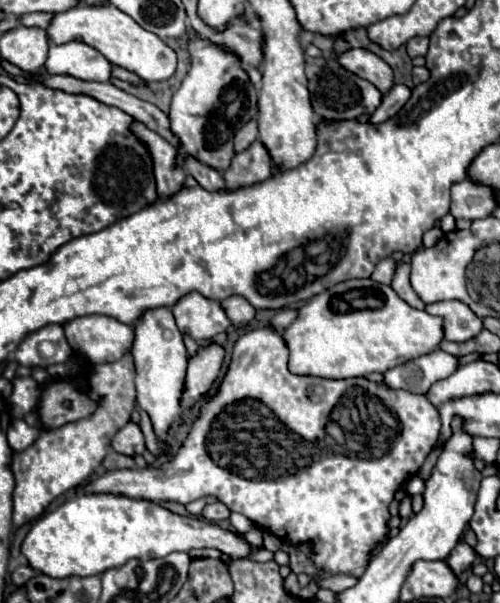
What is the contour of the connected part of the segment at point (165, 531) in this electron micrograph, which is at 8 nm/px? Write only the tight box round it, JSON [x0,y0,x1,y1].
[21,493,255,579]

